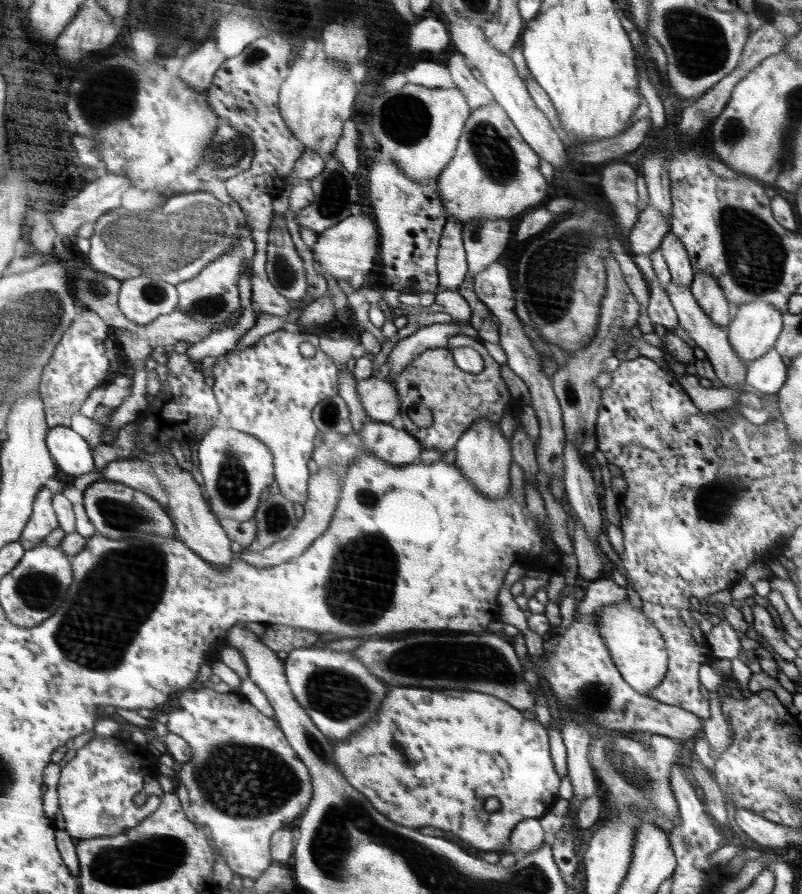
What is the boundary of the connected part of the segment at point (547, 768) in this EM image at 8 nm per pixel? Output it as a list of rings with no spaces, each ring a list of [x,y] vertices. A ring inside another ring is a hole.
[[[392,688],[387,694],[386,700],[382,702],[375,718],[364,728],[360,728],[358,732],[354,732],[352,736],[342,740],[342,742],[333,743],[334,760],[338,770],[342,773],[345,781],[352,785],[358,792],[361,792],[370,799],[372,806],[380,811],[380,814],[388,814],[388,818],[392,818],[394,822],[400,822],[402,826],[412,826],[412,828],[422,828],[422,826],[436,826],[442,830],[450,830],[456,832],[456,836],[462,838],[462,842],[476,847],[483,851],[499,852],[507,845],[514,832],[515,826],[526,820],[527,818],[540,819],[546,812],[553,808],[559,796],[560,778],[554,770],[552,757],[549,747],[548,731],[532,717],[528,717],[523,712],[513,707],[510,703],[506,704],[503,699],[484,691],[476,692],[460,692],[460,690],[432,690],[429,688]],[[488,798],[498,798],[500,800],[500,808],[494,812],[486,812],[482,806]]]

